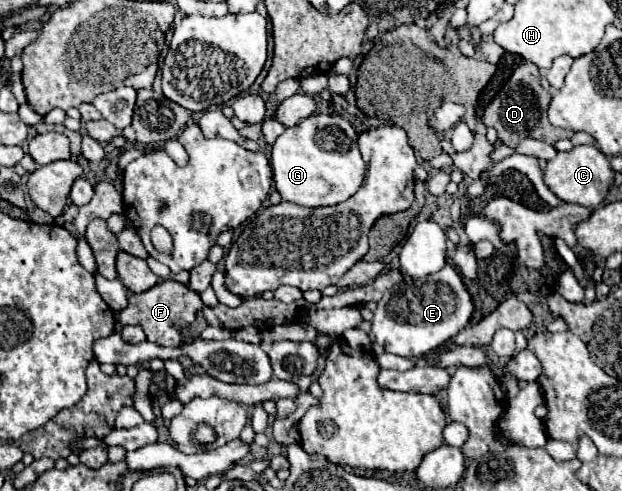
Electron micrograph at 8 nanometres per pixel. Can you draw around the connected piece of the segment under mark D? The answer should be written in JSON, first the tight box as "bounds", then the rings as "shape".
{"bounds":[482,62,572,148],"shape":[[[532,62],[520,64],[510,80],[500,88],[496,98],[490,102],[490,106],[484,110],[482,122],[486,126],[492,126],[498,132],[498,140],[504,146],[516,148],[516,144],[524,138],[538,138],[548,144],[556,144],[560,138],[572,138],[572,130],[556,128],[548,122],[548,104],[550,104],[550,92],[542,88],[540,84],[540,72]]]}

